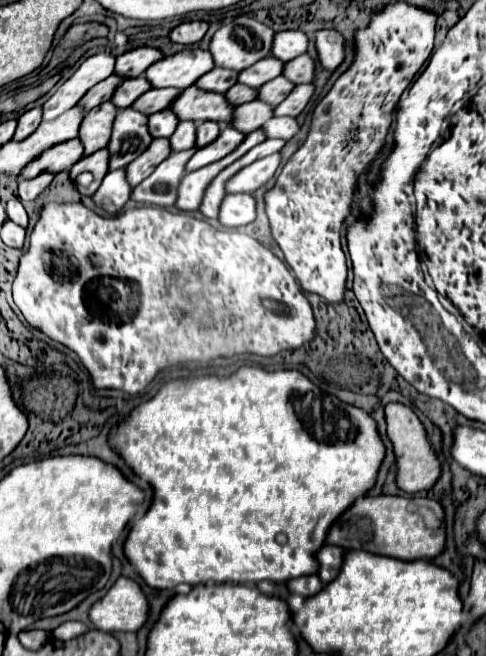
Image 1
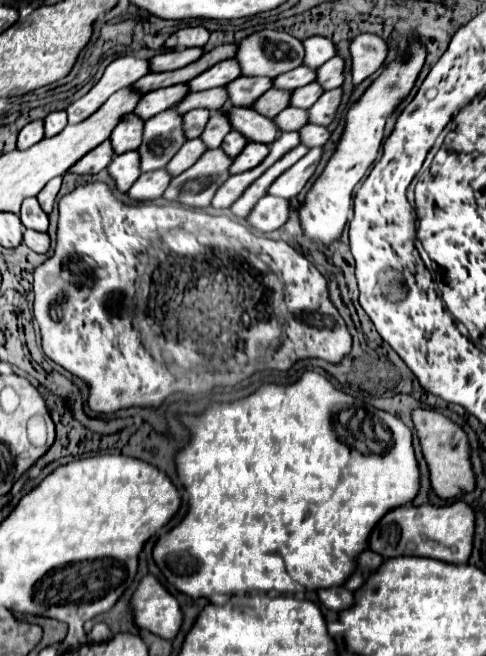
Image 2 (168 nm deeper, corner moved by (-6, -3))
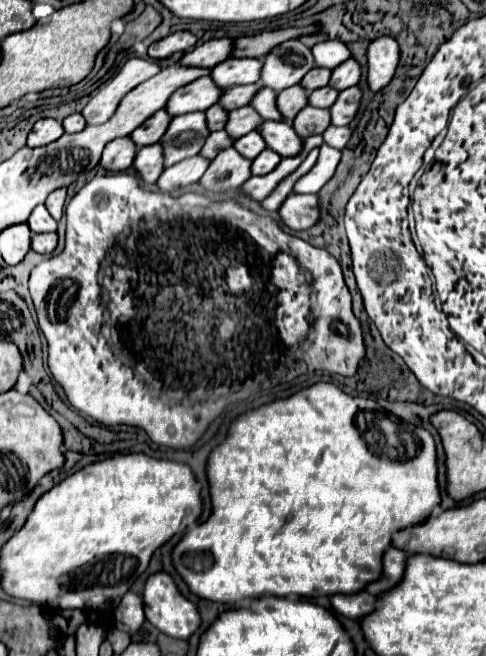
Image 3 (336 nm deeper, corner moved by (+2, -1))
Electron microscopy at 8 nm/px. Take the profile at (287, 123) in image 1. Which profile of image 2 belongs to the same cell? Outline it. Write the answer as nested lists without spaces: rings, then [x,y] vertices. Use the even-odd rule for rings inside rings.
[[[306,124],[302,130],[300,130],[300,136],[302,136],[302,144],[306,144],[308,148],[314,148],[314,146],[324,146],[328,140],[330,140],[330,130],[324,128],[324,126],[318,126],[318,124]]]

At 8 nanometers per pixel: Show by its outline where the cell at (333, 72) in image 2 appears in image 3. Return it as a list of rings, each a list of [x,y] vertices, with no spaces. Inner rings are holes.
[[[348,58],[342,62],[342,66],[338,64],[336,70],[332,68],[332,76],[330,76],[330,86],[336,90],[344,90],[348,86],[356,86],[360,80],[360,66],[354,58]]]

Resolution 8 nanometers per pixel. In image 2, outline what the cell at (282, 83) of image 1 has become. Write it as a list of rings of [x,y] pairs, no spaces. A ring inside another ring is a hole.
[[[318,82],[302,86],[302,88],[292,92],[292,106],[296,106],[296,108],[310,108],[322,96],[322,92],[324,92],[324,88]]]

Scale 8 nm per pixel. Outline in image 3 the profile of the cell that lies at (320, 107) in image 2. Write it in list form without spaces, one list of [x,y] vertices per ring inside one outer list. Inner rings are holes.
[[[352,86],[348,90],[342,90],[336,98],[338,102],[334,102],[334,106],[330,106],[330,120],[336,126],[346,126],[358,110],[358,102],[360,102],[360,88]]]

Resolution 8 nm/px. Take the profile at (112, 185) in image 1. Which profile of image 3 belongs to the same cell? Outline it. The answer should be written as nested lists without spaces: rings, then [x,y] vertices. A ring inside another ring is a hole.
[[[192,156],[192,158],[186,158],[174,166],[168,166],[166,170],[162,170],[162,174],[158,176],[156,180],[156,186],[162,190],[162,192],[176,192],[180,188],[186,188],[190,184],[194,184],[200,174],[204,174],[206,166],[208,166],[210,160],[206,158],[200,158],[200,156]]]

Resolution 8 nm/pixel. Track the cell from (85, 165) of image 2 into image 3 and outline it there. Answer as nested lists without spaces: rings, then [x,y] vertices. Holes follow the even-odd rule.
[[[114,138],[108,142],[100,156],[100,166],[110,172],[128,170],[132,164],[132,154],[136,154],[136,146],[130,138]]]

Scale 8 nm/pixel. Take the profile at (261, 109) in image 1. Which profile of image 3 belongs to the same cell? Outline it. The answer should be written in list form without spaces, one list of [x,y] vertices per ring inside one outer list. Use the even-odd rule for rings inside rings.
[[[304,106],[292,120],[292,128],[300,138],[320,134],[324,126],[330,126],[330,112],[314,106]]]

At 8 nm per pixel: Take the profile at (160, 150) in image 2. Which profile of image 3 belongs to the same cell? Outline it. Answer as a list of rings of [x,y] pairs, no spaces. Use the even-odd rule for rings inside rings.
[[[204,112],[174,116],[158,142],[164,152],[164,166],[196,156],[208,134],[210,132],[204,128]]]

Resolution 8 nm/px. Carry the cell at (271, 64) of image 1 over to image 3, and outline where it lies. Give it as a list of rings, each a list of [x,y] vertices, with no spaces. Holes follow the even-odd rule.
[[[312,68],[312,70],[300,80],[300,86],[302,86],[306,92],[310,92],[312,88],[316,90],[316,88],[326,86],[328,80],[330,80],[330,70],[328,70],[328,68]]]

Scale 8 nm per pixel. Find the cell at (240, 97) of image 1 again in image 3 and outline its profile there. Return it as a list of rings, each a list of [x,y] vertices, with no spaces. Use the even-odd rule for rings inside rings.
[[[290,86],[286,90],[280,90],[276,96],[276,108],[280,110],[282,118],[290,122],[300,108],[304,108],[304,98],[308,98],[308,92],[302,86]]]

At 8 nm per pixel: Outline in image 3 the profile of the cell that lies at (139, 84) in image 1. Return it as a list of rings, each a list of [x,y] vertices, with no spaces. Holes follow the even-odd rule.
[[[200,76],[194,82],[180,86],[176,90],[176,94],[172,94],[168,98],[166,104],[166,112],[170,116],[176,114],[188,114],[188,112],[196,112],[196,110],[206,110],[208,106],[216,104],[216,98],[220,96],[220,88],[208,78],[208,76]]]

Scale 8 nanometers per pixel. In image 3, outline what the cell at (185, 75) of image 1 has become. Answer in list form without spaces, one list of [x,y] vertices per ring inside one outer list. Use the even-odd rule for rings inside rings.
[[[228,58],[214,68],[210,68],[210,78],[218,88],[254,84],[260,78],[258,58]]]

